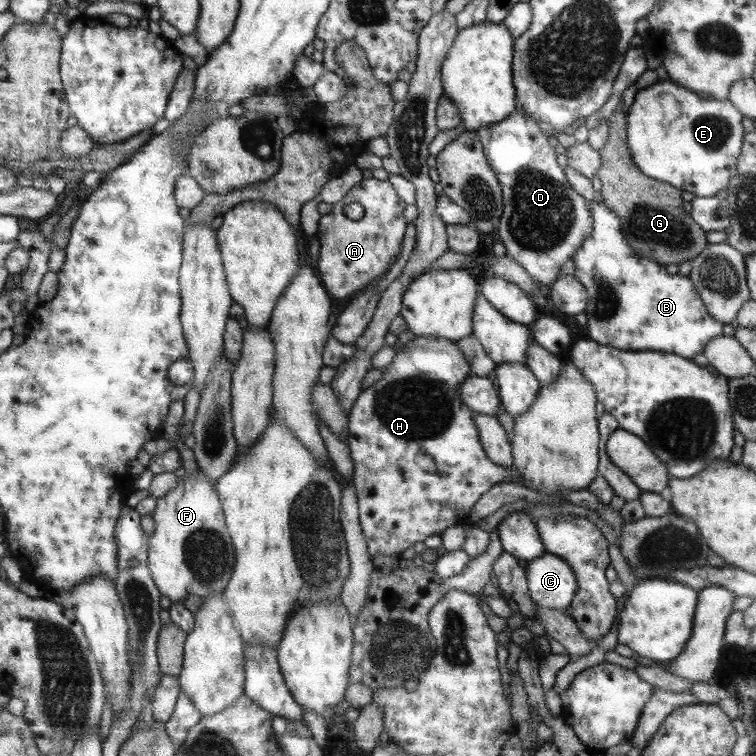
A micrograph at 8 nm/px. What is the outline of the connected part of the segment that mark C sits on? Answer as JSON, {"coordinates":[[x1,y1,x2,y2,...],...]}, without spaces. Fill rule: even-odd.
{"coordinates":[[545,552,527,561,524,572,533,603,564,611,574,600,578,579,567,562,563,562,559,556]]}

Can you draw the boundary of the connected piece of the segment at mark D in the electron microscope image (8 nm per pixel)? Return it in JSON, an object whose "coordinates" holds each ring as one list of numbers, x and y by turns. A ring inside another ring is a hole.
{"coordinates":[[519,108,513,110,505,120,483,126,477,129,476,133,483,143,487,164,500,184,502,214,496,227,498,240,502,242,505,254,513,257,513,260,527,271,533,282,539,286,551,284,557,278,561,264,573,258,579,245,591,233,594,224,591,208,587,208,587,200,579,195,567,182,566,176,563,176,561,166,555,162,555,152,547,144,545,132,541,132,529,116,521,114]]}

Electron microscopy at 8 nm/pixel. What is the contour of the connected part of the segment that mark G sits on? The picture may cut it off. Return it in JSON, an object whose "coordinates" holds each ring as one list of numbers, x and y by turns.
{"coordinates":[[619,96,619,104,605,120,607,140,598,150,600,167,596,176,601,182,602,203,621,218,627,243,641,258,655,260,659,265,680,265,686,260,691,261,709,244,705,239,705,231,698,224,693,224,689,213,685,214,681,210,679,189,649,178,635,166,626,142,626,112,622,104,622,96]]}

